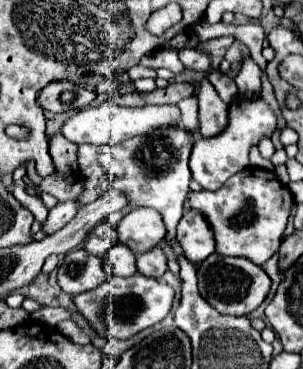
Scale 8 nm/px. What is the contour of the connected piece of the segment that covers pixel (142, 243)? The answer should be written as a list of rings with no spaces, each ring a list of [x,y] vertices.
[[[149,208],[131,210],[119,224],[119,242],[135,254],[153,250],[165,234],[167,230],[161,220],[161,214]]]

